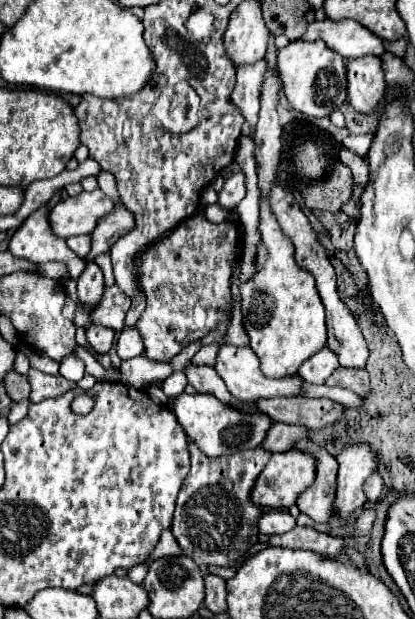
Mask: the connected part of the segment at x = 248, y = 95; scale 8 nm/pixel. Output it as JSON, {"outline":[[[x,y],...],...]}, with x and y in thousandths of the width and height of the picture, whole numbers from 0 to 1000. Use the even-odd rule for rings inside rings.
{"outline":[[[639,95],[619,99],[614,105],[590,105],[571,111],[571,137],[561,144],[561,166],[590,189],[605,205],[605,225],[614,231],[614,205],[619,205],[619,183],[624,183],[624,144],[639,118]]]}

